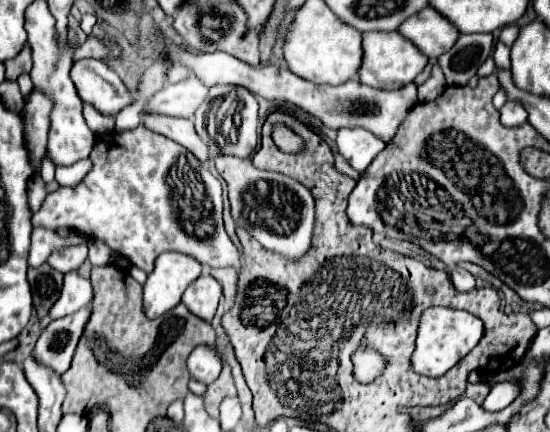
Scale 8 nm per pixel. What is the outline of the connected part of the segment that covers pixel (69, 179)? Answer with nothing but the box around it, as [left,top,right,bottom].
[57,160,91,186]

